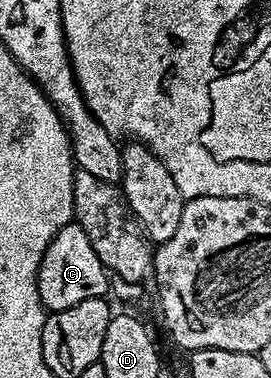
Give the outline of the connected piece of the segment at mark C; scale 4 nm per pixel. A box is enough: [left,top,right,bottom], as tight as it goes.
[38,223,111,313]

